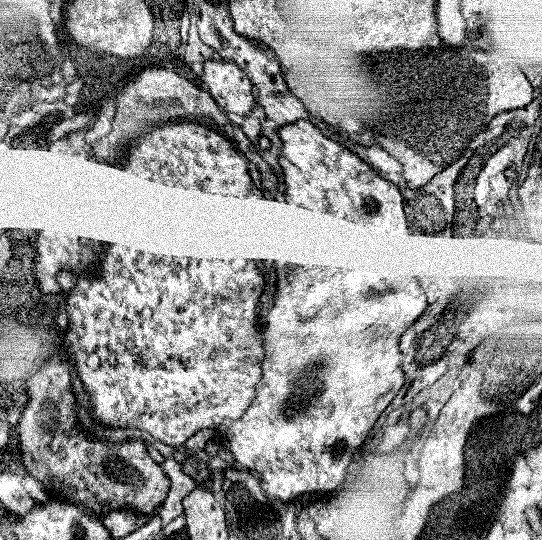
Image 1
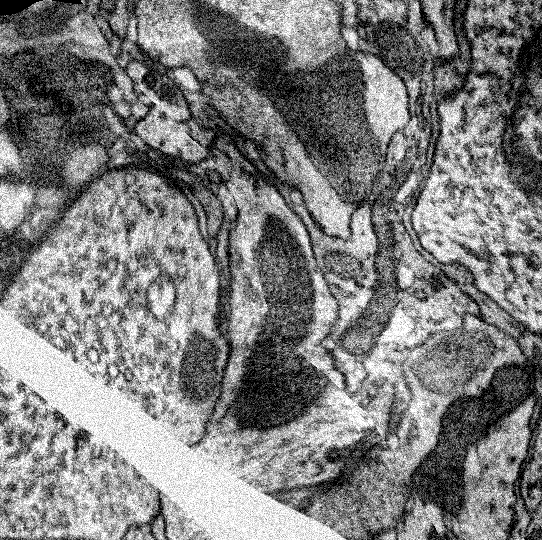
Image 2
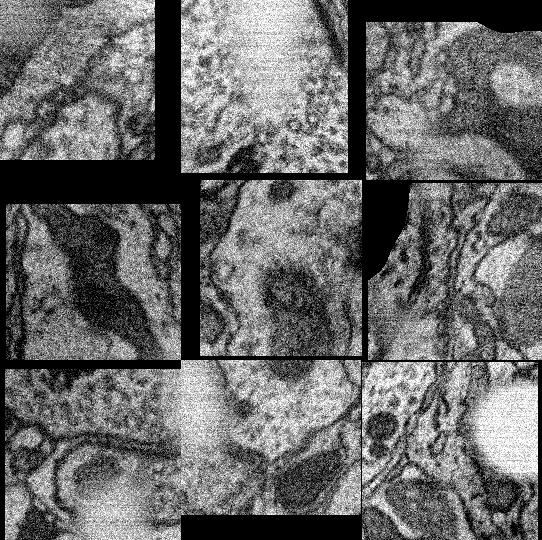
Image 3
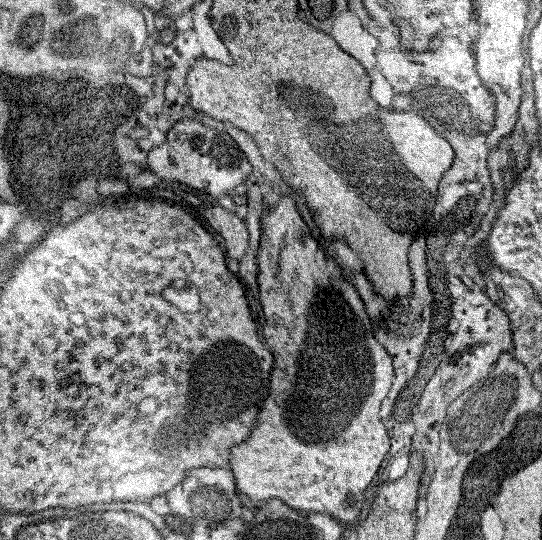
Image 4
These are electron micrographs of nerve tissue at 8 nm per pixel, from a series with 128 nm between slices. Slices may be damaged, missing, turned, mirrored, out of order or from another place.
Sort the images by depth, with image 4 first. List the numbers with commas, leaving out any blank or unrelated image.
4, 2, 3, 1

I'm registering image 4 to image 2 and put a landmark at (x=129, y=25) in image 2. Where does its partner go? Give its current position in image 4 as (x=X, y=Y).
(x=179, y=79)

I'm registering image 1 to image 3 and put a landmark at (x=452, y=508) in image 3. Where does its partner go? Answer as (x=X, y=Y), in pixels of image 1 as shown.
(x=489, y=368)

